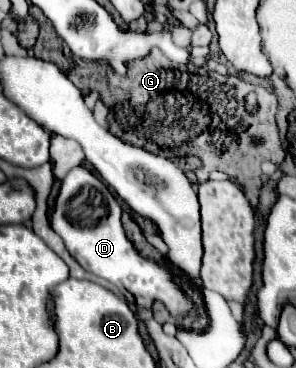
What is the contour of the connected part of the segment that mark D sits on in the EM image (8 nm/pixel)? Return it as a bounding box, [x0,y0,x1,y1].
[49,166,191,314]

